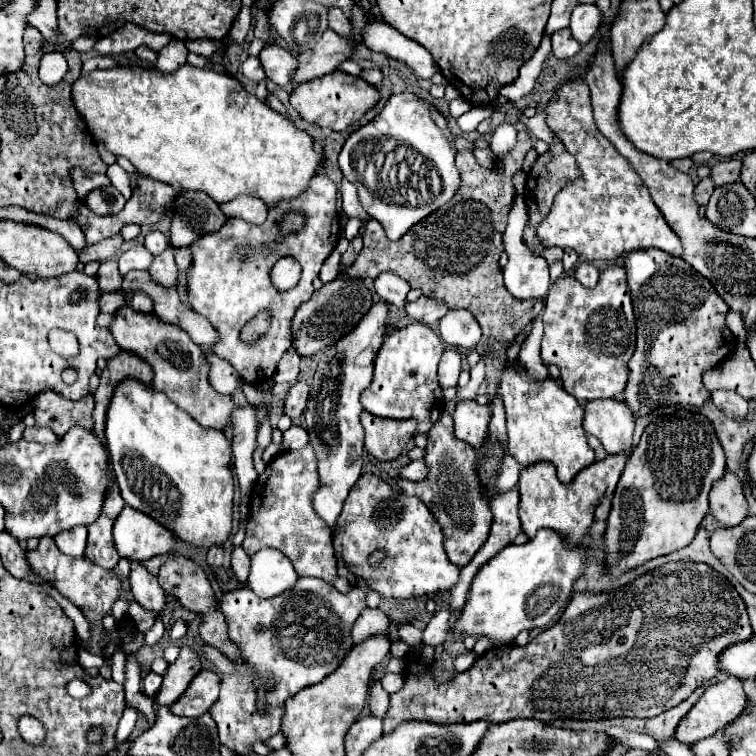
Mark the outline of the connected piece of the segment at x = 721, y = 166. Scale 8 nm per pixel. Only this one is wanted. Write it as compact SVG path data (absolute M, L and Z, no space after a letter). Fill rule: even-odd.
M726 159L726 161L720 161L712 167L710 179L714 181L716 187L726 185L726 183L734 183L734 181L740 181L740 169L742 169L742 163L738 159Z

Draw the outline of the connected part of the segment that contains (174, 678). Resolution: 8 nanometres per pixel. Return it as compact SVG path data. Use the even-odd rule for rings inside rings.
M182 647L178 659L174 663L170 663L164 673L162 687L154 697L156 705L172 707L182 697L182 693L186 691L190 681L200 673L200 669L202 669L202 663L200 663L198 653L190 647Z

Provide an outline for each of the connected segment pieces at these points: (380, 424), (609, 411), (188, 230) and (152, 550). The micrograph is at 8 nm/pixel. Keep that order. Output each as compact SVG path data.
M362 411L360 421L366 431L364 447L378 461L394 461L400 457L416 429L415 419L380 419L368 411Z
M596 399L586 403L584 431L598 437L608 455L632 453L634 415L616 399Z
M180 191L170 229L170 241L174 247L190 245L196 241L196 237L218 231L226 221L228 217L206 193Z
M124 507L114 521L114 547L128 561L148 561L156 555L166 555L174 547L174 537L160 529L144 513Z

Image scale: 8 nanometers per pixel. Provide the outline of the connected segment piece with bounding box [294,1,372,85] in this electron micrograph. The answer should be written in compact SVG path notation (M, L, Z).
M354 1L352 5L352 37L340 37L332 29L326 29L322 39L314 45L312 51L298 55L298 71L296 85L304 81L312 81L316 77L328 75L340 67L340 63L348 61L358 45L362 45L364 27L370 23L370 15Z

